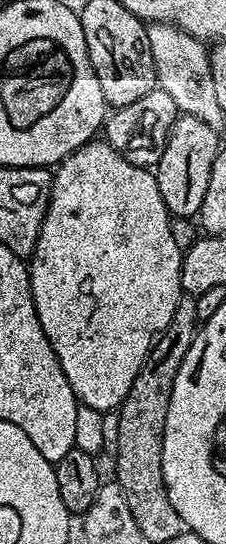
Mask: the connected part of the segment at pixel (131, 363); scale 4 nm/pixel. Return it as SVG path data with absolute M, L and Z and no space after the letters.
M95 139L80 146L77 151L58 162L53 170L48 211L36 239L34 253L28 258L32 303L36 303L40 327L44 327L44 335L48 335L52 351L56 351L56 359L60 359L60 367L64 367L64 379L68 379L68 387L72 387L83 405L101 411L117 410L128 391L132 391L132 383L136 383L136 375L140 375L146 356L150 354L150 348L158 340L158 335L166 330L168 323L172 323L172 315L176 315L176 303L184 295L180 283L184 250L176 243L176 239L172 239L171 220L172 214L166 210L166 204L160 195L157 176L149 168L133 165L131 161L124 159L124 155L117 153L104 139Z

